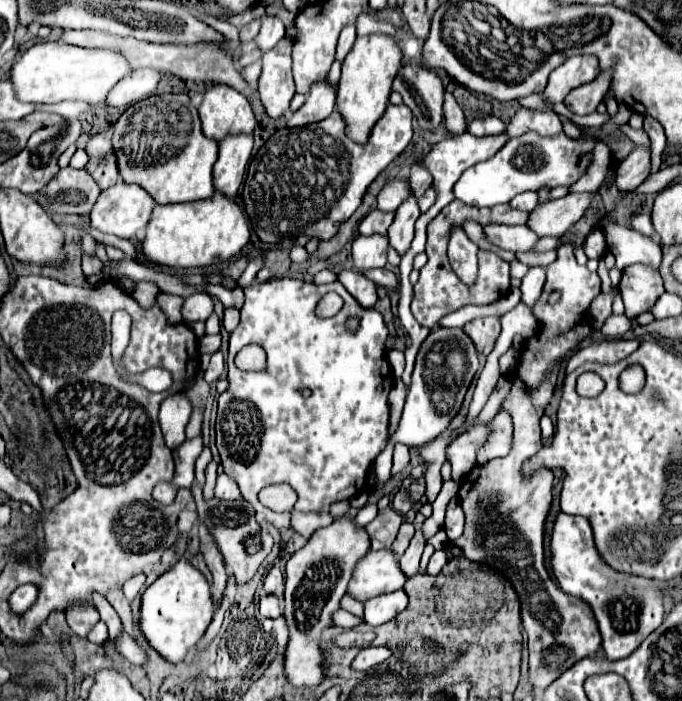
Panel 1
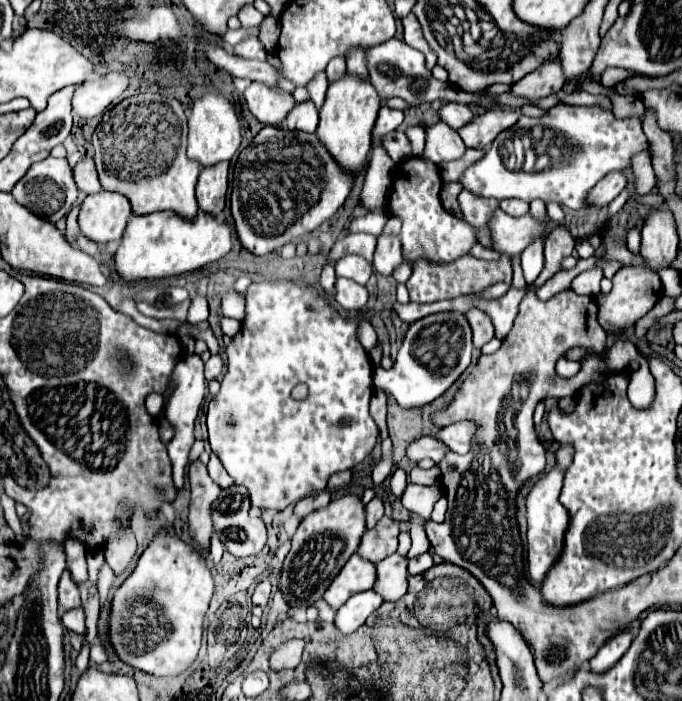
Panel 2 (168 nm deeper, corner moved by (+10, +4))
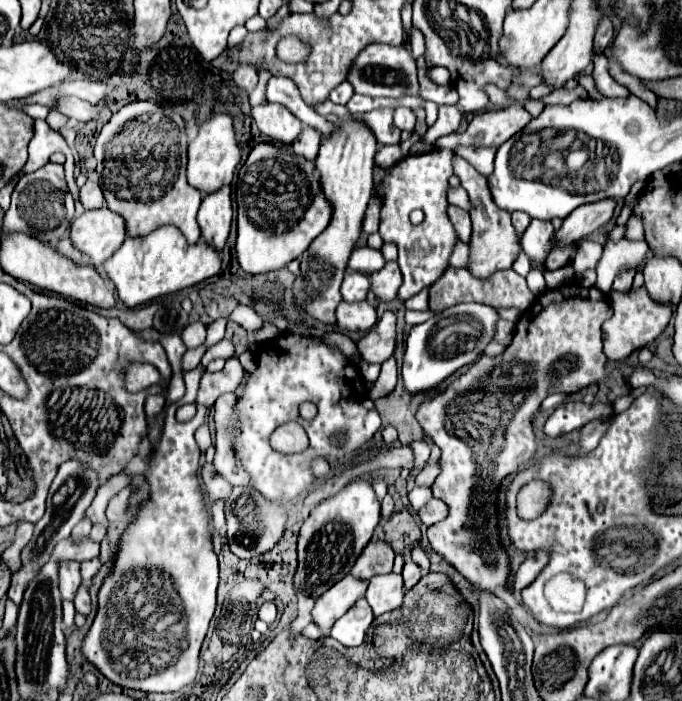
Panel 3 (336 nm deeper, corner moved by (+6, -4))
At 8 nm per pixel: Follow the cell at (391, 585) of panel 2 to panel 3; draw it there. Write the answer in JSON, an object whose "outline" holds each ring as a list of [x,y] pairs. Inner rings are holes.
{"outline":[[[380,574],[370,578],[366,600],[374,610],[374,616],[380,616],[384,612],[392,612],[402,606],[404,600],[404,580],[402,574]]]}

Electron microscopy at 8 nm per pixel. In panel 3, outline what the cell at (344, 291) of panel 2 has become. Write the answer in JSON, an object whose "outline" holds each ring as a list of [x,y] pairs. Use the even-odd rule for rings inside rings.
{"outline":[[[364,300],[364,302],[340,302],[338,310],[336,310],[336,318],[338,318],[336,324],[348,332],[370,330],[378,320],[376,308],[372,304],[368,304],[368,300]]]}

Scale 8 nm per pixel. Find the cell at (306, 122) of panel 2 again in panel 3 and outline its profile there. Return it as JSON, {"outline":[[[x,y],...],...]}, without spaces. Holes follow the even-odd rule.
{"outline":[[[306,126],[300,133],[300,138],[296,138],[296,142],[292,142],[292,150],[296,154],[302,154],[304,158],[316,158],[318,142],[320,142],[320,132]]]}

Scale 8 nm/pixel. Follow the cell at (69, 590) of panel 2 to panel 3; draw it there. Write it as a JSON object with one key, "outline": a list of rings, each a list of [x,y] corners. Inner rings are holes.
{"outline":[[[60,562],[60,594],[64,600],[74,600],[80,588],[80,564],[78,562]]]}

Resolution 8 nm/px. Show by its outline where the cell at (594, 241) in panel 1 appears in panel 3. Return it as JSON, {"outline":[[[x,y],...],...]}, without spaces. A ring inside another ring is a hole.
{"outline":[[[626,238],[606,240],[602,258],[596,266],[596,274],[598,274],[596,288],[600,288],[602,294],[608,294],[612,290],[614,276],[628,266],[636,268],[644,260],[646,252],[648,252],[648,244],[644,240],[642,242],[632,242]]]}

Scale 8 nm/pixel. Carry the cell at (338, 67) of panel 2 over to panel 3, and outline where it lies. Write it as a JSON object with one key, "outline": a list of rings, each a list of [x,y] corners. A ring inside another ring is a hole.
{"outline":[[[342,82],[342,84],[338,84],[338,86],[332,90],[330,100],[332,100],[334,104],[346,104],[346,102],[352,98],[352,94],[354,94],[352,86],[348,86],[348,82]]]}

